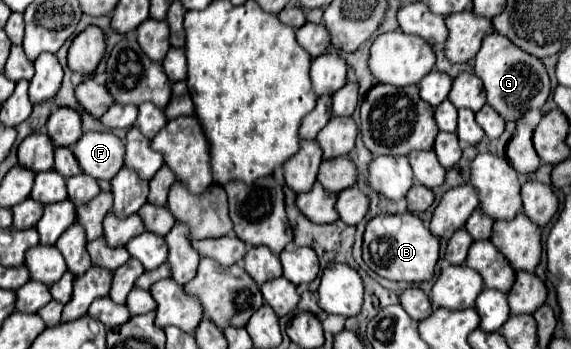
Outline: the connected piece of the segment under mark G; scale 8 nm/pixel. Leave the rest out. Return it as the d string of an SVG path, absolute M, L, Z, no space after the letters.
M490 33L482 39L482 47L474 59L474 73L484 83L488 105L504 119L518 121L528 109L540 109L550 95L550 79L542 61L526 51L520 51L500 33Z

